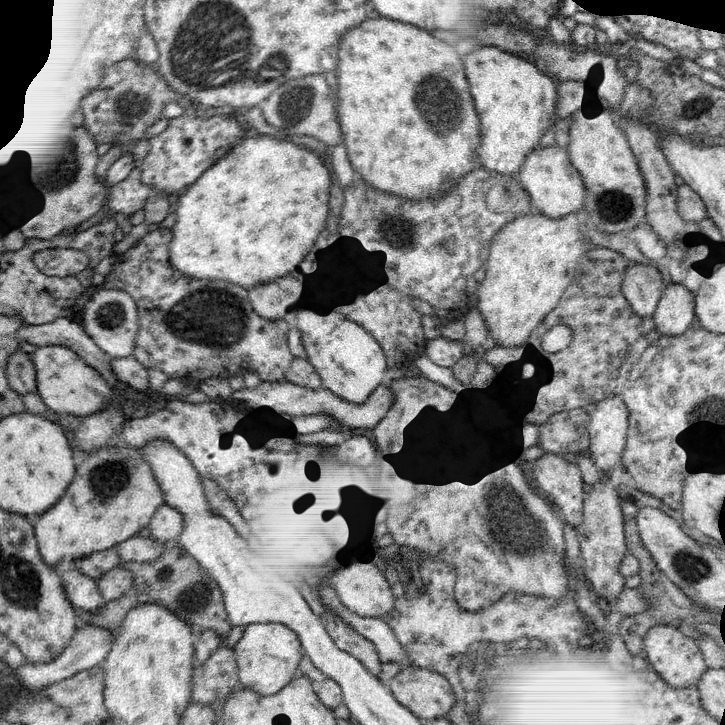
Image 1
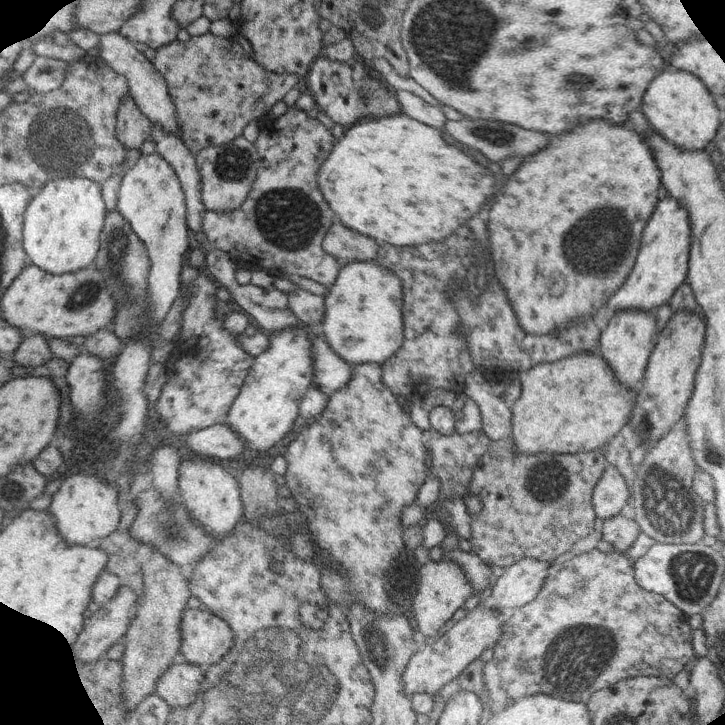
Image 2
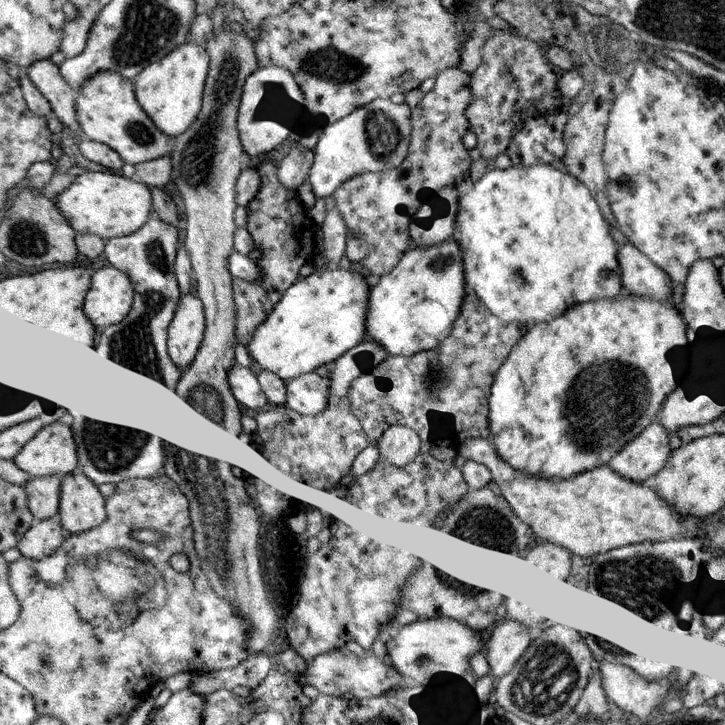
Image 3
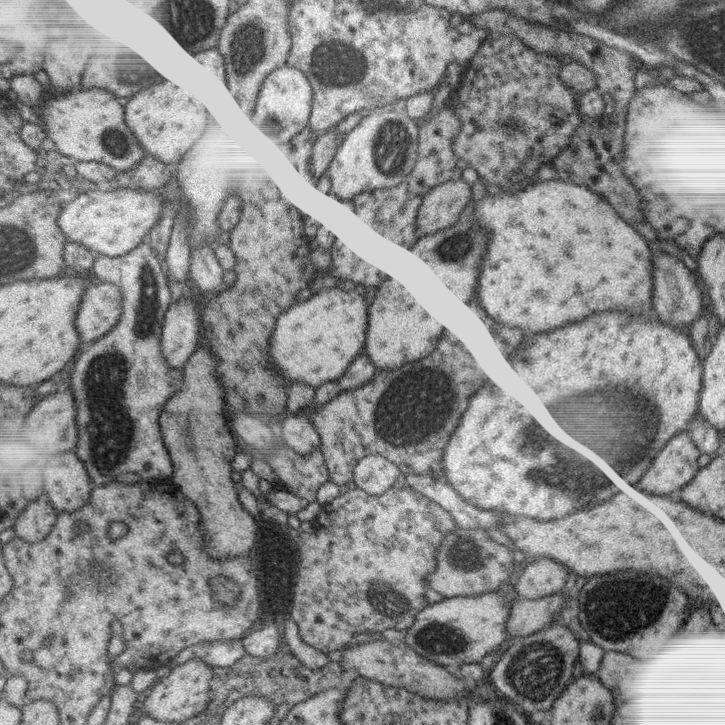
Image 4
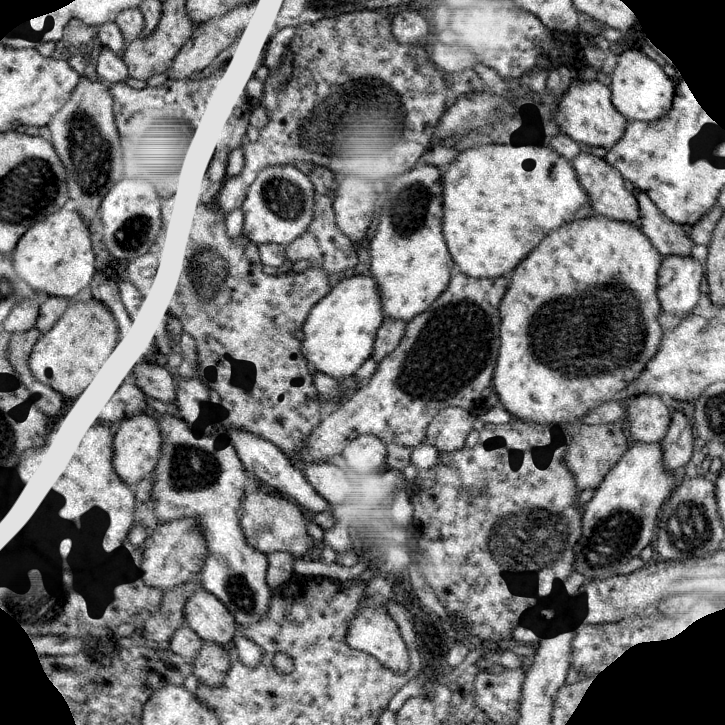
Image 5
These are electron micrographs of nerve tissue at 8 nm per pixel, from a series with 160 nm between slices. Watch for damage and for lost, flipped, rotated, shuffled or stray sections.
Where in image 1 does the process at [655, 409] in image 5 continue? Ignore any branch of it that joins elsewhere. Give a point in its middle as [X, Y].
[642, 284]

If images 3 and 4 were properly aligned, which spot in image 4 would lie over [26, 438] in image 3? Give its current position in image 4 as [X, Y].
[17, 416]

